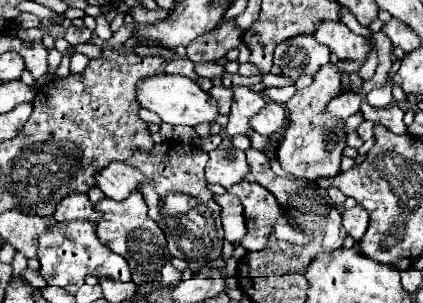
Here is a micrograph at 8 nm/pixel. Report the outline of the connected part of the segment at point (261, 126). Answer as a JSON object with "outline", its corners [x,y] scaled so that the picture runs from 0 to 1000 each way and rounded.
{"outline":[[[636,333],[603,386],[593,386],[589,413],[593,426],[603,426],[612,446],[622,452],[641,452],[650,432],[660,432],[664,419],[674,419],[678,406],[678,380],[669,347]]]}

